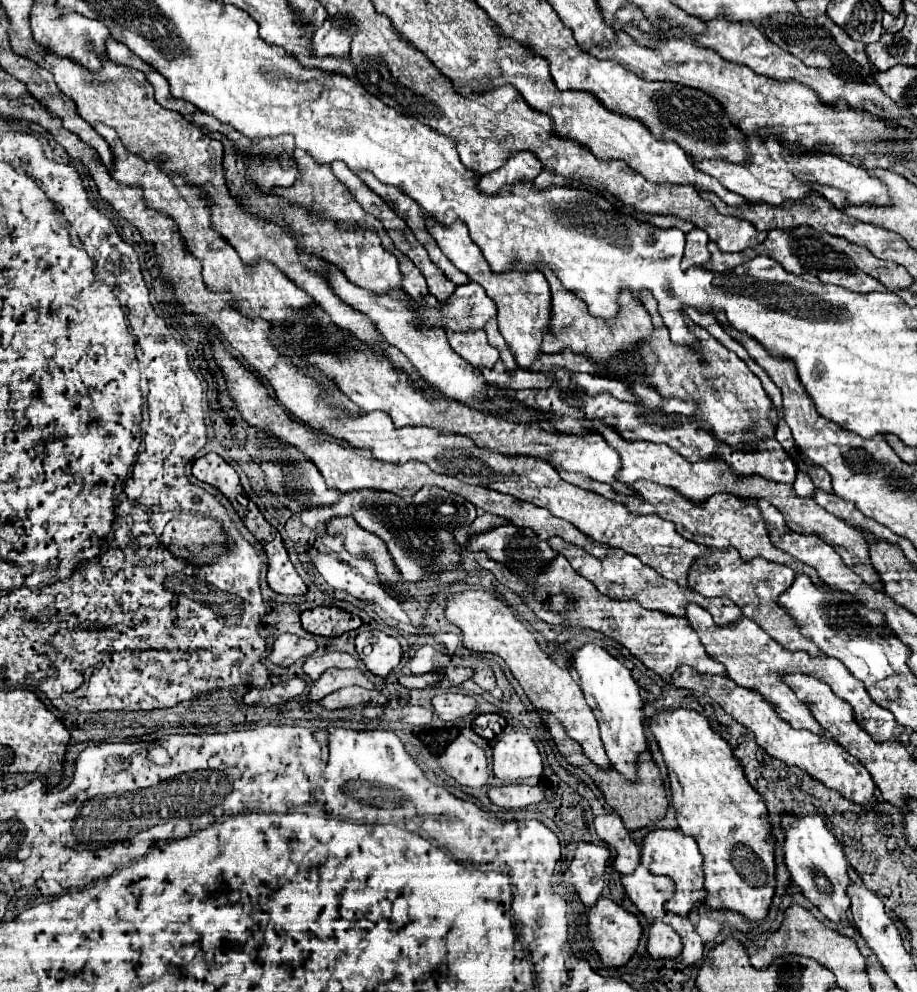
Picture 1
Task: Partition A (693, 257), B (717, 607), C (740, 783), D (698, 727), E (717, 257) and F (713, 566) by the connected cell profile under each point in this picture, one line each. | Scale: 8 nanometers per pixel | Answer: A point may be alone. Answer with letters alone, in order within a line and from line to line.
A
B
C D
E
F

